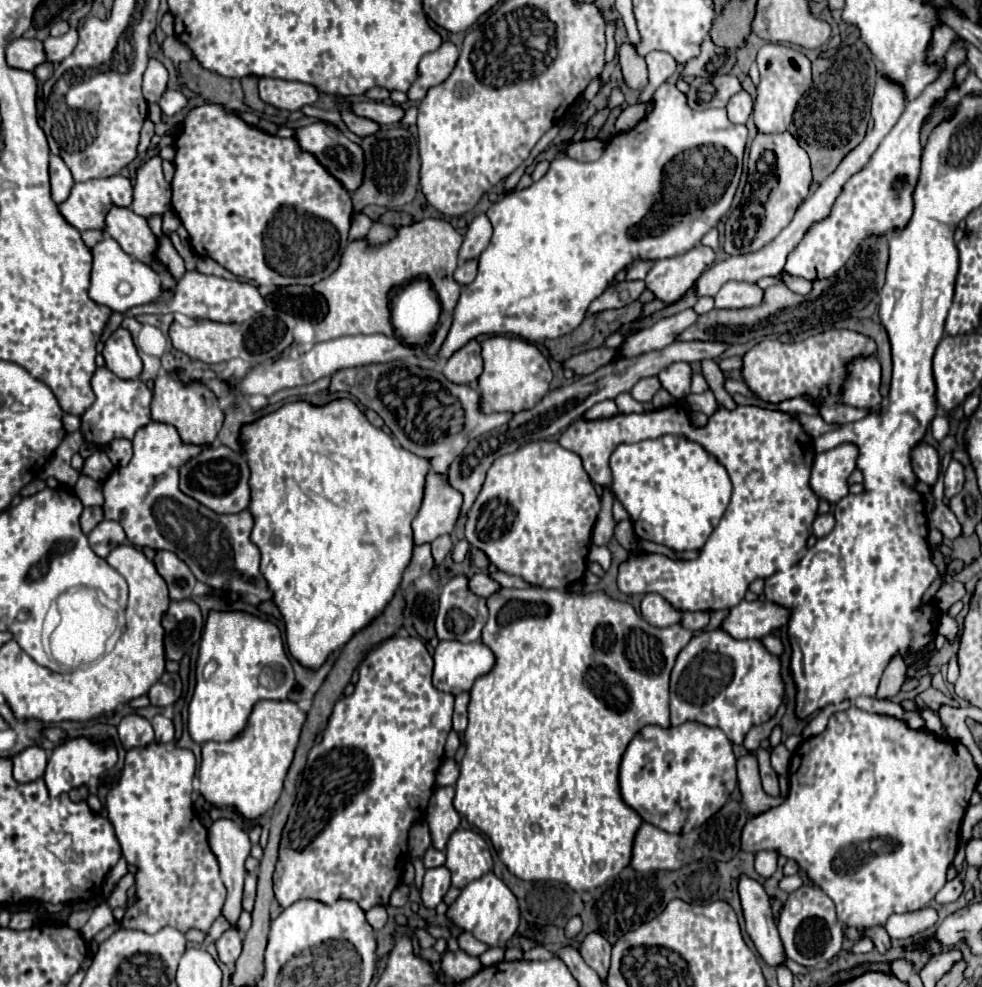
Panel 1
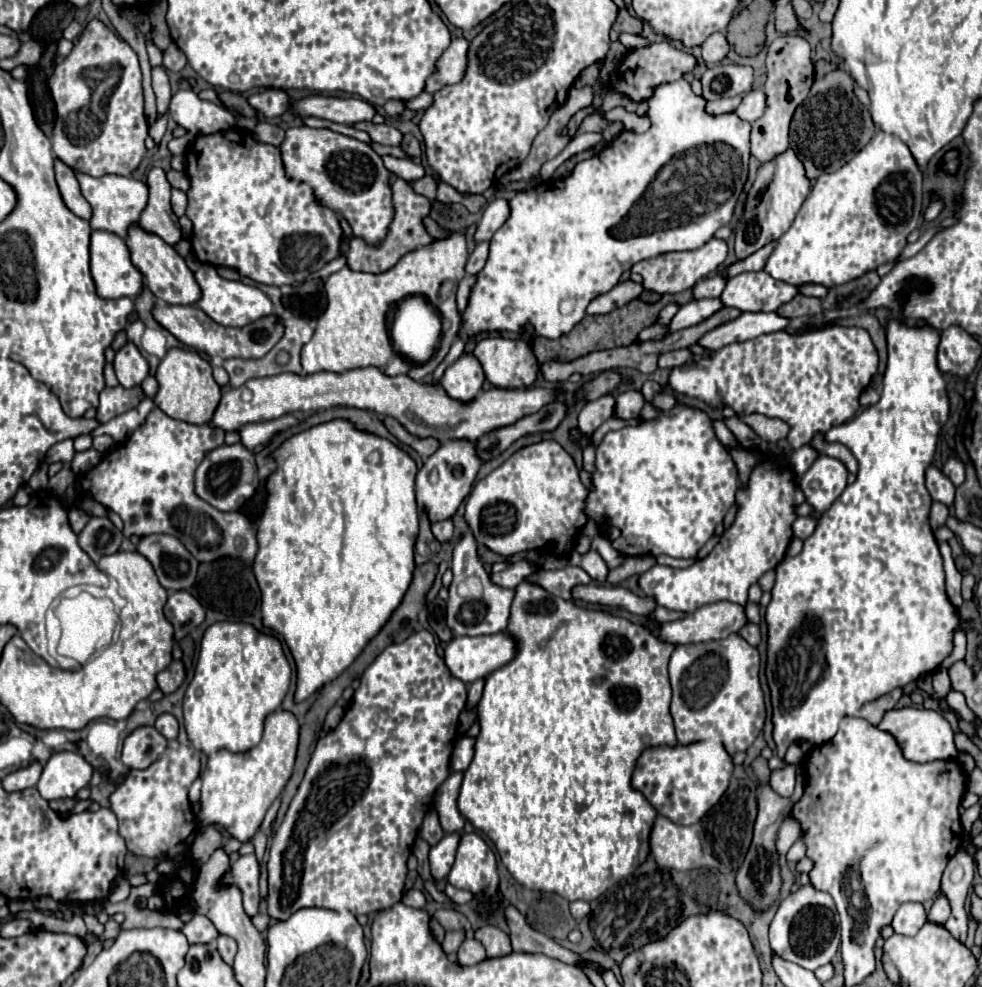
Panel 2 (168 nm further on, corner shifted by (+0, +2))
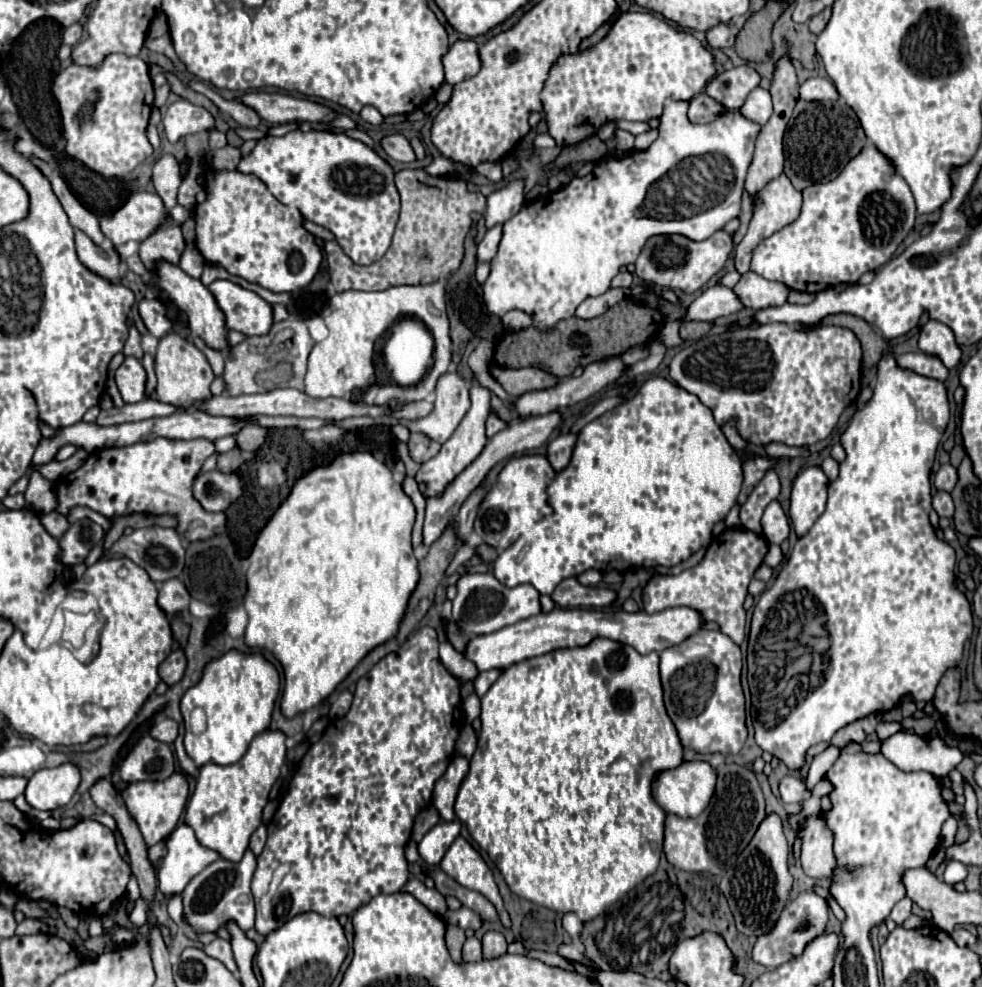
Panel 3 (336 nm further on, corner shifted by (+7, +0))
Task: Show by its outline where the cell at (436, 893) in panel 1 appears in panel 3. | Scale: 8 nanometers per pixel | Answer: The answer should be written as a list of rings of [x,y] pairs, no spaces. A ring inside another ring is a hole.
[[[457,821],[451,823],[437,823],[419,843],[419,855],[425,863],[429,865],[439,865],[439,861],[443,859],[445,851],[449,849],[449,845],[455,841],[455,837],[459,835],[461,825]]]

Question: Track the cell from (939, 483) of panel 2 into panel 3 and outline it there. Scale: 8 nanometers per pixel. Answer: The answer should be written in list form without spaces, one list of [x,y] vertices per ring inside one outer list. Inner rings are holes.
[[[937,491],[933,495],[933,509],[937,511],[939,517],[951,519],[953,517],[953,499],[951,499],[951,495],[945,493],[945,491]]]

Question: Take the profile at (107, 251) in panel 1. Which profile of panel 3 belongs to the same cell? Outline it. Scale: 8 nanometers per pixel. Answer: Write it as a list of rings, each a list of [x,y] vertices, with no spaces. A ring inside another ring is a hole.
[[[79,229],[75,231],[75,245],[79,261],[99,277],[105,277],[107,281],[119,283],[119,269],[121,269],[121,257],[115,249],[103,249],[95,245],[85,233]]]

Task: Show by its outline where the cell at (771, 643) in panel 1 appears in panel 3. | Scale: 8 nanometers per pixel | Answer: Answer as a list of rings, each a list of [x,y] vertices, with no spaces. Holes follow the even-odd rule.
[[[745,527],[725,529],[709,543],[699,565],[685,569],[679,575],[653,575],[643,587],[643,609],[647,613],[659,613],[669,607],[693,607],[703,615],[705,621],[715,621],[725,635],[741,645],[746,638],[743,601],[747,597],[747,585],[757,567],[763,563],[767,551],[769,543],[765,541],[763,533],[755,533]]]

